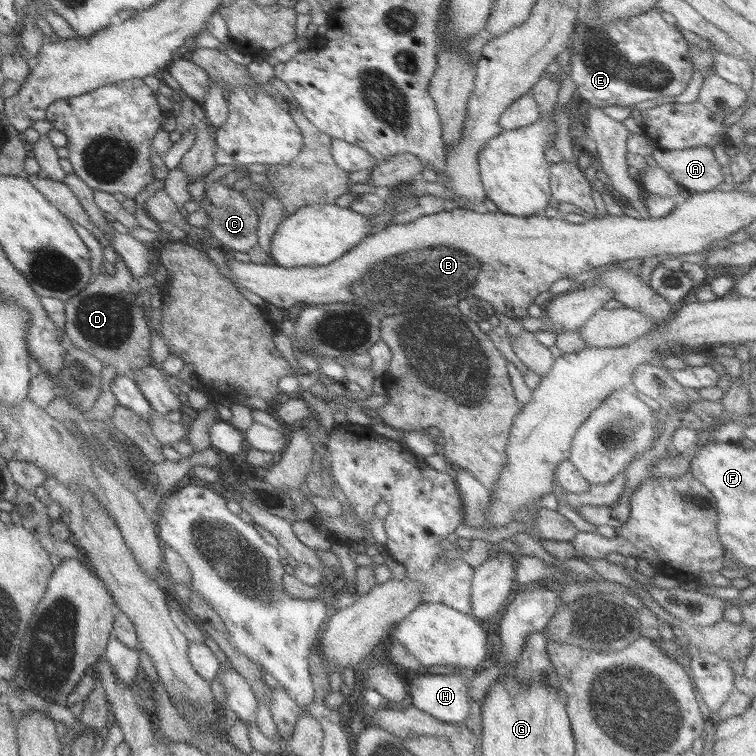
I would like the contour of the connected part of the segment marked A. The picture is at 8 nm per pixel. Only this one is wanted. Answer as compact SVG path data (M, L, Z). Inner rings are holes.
M653 147L650 155L655 164L681 187L684 194L709 192L725 181L719 171L720 164L709 147L670 151Z

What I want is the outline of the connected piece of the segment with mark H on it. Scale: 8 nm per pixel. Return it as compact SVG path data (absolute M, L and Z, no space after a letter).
M419 676L409 688L407 703L439 722L463 724L470 703L467 689L459 676Z

